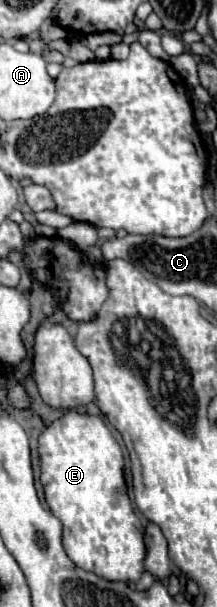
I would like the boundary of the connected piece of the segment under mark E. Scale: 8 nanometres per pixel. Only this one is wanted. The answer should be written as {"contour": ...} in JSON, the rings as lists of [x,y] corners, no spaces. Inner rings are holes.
{"contour":[[[69,410],[39,434],[37,450],[41,460],[41,484],[45,502],[63,524],[63,548],[67,556],[79,568],[105,580],[123,580],[133,584],[143,574],[145,544],[141,522],[135,518],[131,508],[129,491],[133,491],[133,478],[130,472],[126,472],[123,452],[116,440],[119,436],[119,432],[103,417]]]}

